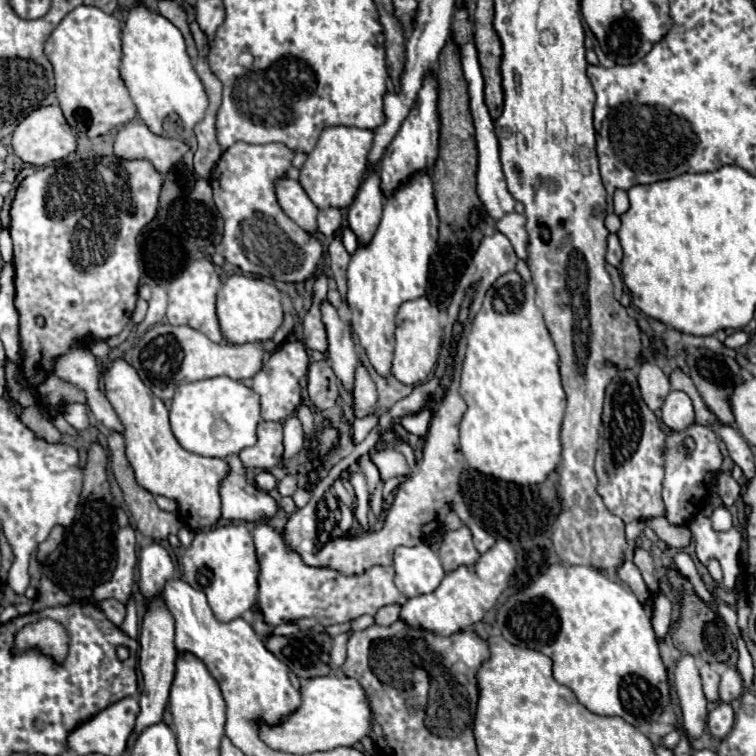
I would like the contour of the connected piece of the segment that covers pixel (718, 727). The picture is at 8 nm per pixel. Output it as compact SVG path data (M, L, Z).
M717 704L709 716L707 716L707 726L709 726L709 732L717 738L725 738L731 728L733 728L733 720L735 720L735 712L733 712L733 706L731 704Z

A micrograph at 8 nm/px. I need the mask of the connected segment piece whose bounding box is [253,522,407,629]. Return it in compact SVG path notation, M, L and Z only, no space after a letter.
M257 522L253 530L257 558L261 566L259 574L259 606L263 610L265 622L271 626L297 623L308 629L314 625L327 627L337 622L349 622L363 614L375 616L379 608L387 604L403 606L407 598L395 588L393 566L373 566L357 576L345 576L331 568L307 566L295 550L289 550L283 536L267 522Z

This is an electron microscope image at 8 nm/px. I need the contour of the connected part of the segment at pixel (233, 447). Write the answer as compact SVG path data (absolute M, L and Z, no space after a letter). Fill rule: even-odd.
M227 376L179 384L169 408L171 428L177 442L195 454L227 458L239 454L257 442L257 424L261 420L259 396L243 382Z

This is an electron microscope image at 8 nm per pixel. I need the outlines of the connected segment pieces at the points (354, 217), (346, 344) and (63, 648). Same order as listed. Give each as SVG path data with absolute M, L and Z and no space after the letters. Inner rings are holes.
M371 172L363 180L353 204L349 206L349 216L347 216L349 228L357 234L359 244L367 242L367 238L371 238L371 234L375 232L375 226L379 224L381 218L383 198L385 196L381 190L379 172Z
M329 300L321 302L321 316L323 316L323 324L327 330L327 338L329 338L331 368L335 370L337 378L345 384L345 388L351 390L353 372L355 372L355 366L359 364L355 346L353 346L351 326L347 322L341 322L337 308L329 304Z
M53 620L29 624L15 638L15 652L27 648L39 648L45 654L51 654L57 662L63 662L67 652L67 632Z

